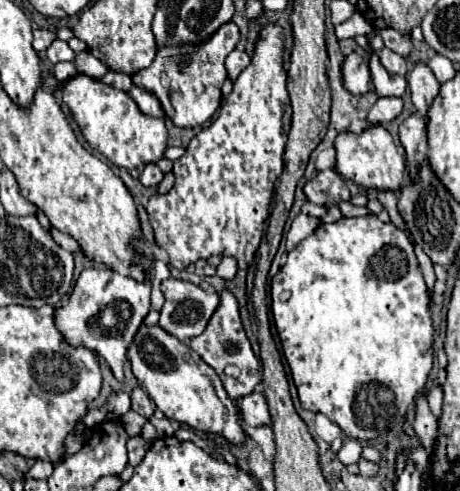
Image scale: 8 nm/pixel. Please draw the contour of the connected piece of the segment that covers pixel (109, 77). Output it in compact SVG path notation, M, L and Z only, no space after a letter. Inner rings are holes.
M111 70L101 78L101 82L109 84L109 86L113 86L113 88L125 90L125 92L129 92L129 88L131 88L131 84L133 84L129 74L123 74L123 72L111 72Z

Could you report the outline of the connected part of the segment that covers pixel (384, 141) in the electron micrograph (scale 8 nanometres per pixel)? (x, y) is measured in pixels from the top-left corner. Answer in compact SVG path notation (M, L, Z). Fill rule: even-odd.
M373 124L365 128L361 134L353 134L351 130L345 130L335 138L335 172L347 180L353 180L363 188L397 190L401 188L405 158L399 154L389 130L383 128L381 124Z

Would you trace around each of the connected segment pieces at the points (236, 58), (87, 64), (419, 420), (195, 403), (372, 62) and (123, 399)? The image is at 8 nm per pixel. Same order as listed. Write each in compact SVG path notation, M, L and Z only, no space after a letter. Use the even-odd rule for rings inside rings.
M233 50L233 52L227 56L227 60L225 60L227 76L229 76L231 80L237 80L237 76L239 76L247 66L249 66L249 62L251 62L251 58L249 58L247 52Z
M83 50L83 52L77 54L77 58L75 58L75 68L77 68L79 72L83 72L83 74L93 76L93 78L101 78L101 76L109 70L105 64L101 64L101 62L99 62L91 52L87 52L87 50Z
M427 396L417 398L417 416L415 416L413 428L415 428L417 436L421 438L423 448L431 454L433 448L435 448L435 438L437 438L437 420L429 410Z
M141 326L131 348L129 362L133 374L145 386L155 406L169 418L187 424L193 430L205 434L221 434L227 442L241 446L247 438L241 426L241 412L235 400L231 400L217 376L217 372L201 360L187 344L179 342L161 326Z
M375 50L369 52L369 70L371 70L371 80L377 96L403 96L407 90L407 80L405 76L389 74L383 64L379 62L379 56Z
M117 392L117 394L113 394L113 396L107 398L105 408L107 408L109 412L115 412L115 414L123 416L123 414L131 408L131 398L129 398L129 394L125 394L125 392Z

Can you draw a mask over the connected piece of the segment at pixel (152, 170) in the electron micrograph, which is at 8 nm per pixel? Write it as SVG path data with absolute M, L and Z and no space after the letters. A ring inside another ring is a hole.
M147 164L145 170L141 172L139 180L141 180L143 186L157 186L163 180L163 172L159 170L157 164Z

